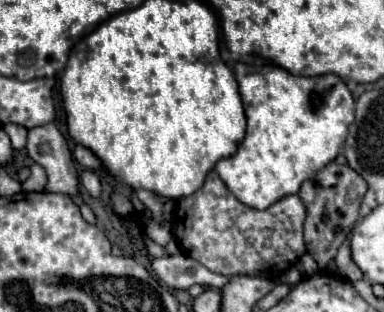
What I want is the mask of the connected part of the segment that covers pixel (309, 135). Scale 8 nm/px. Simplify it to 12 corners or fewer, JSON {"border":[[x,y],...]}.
{"border":[[238,63],[248,119],[216,173],[266,209],[338,157],[354,99],[336,75]]}

